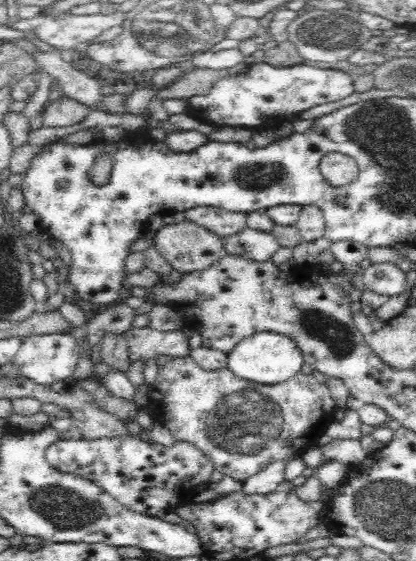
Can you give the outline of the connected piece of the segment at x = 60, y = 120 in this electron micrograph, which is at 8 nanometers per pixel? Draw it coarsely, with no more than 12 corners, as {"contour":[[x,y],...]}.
{"contour":[[66,96],[40,113],[43,126],[79,124],[91,111]]}

